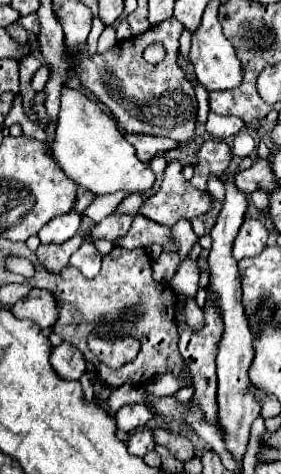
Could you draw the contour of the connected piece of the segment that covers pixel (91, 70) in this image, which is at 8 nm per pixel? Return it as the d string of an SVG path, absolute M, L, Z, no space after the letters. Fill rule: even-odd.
M171 17L167 21L161 21L159 25L153 25L147 33L137 35L135 41L127 39L121 45L115 45L113 49L95 55L89 55L87 45L81 45L81 49L69 51L69 59L77 59L73 61L73 69L81 85L111 109L123 131L169 137L177 143L185 143L195 133L197 99L195 89L177 65L181 33L183 25L175 17ZM155 41L165 45L167 55L161 63L153 65L143 59L143 51L149 43Z

